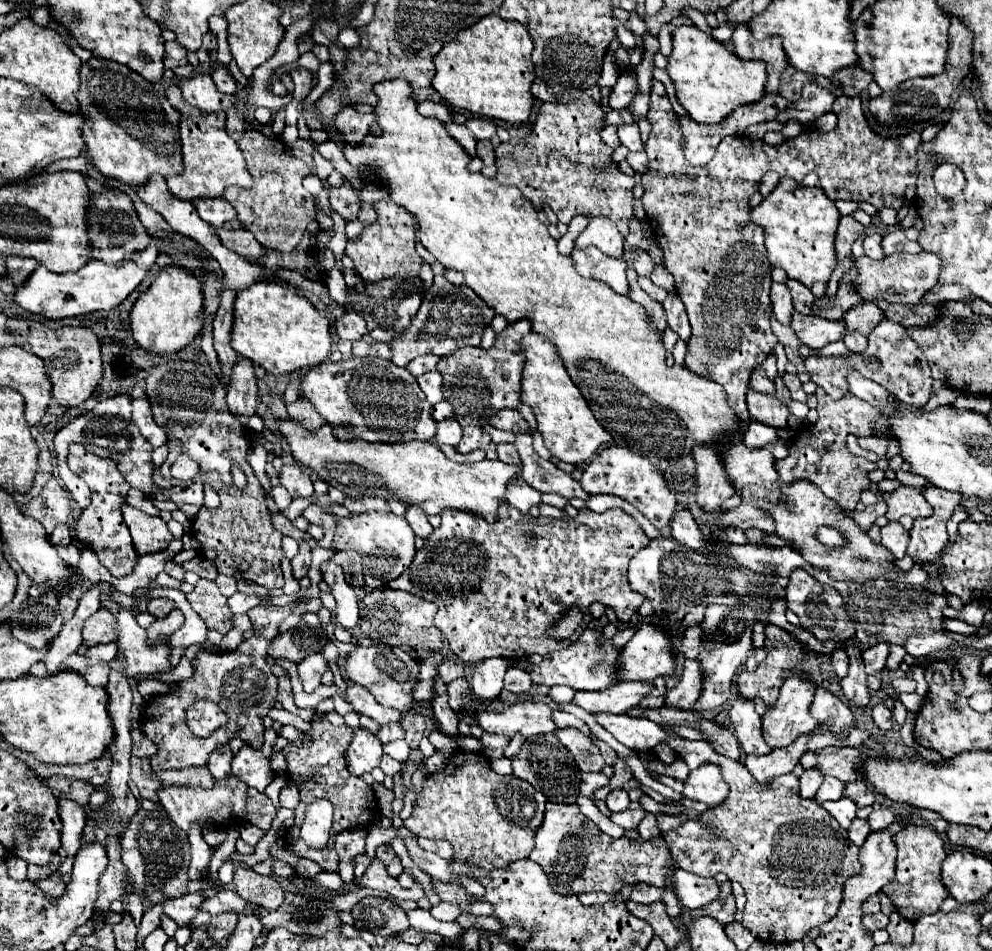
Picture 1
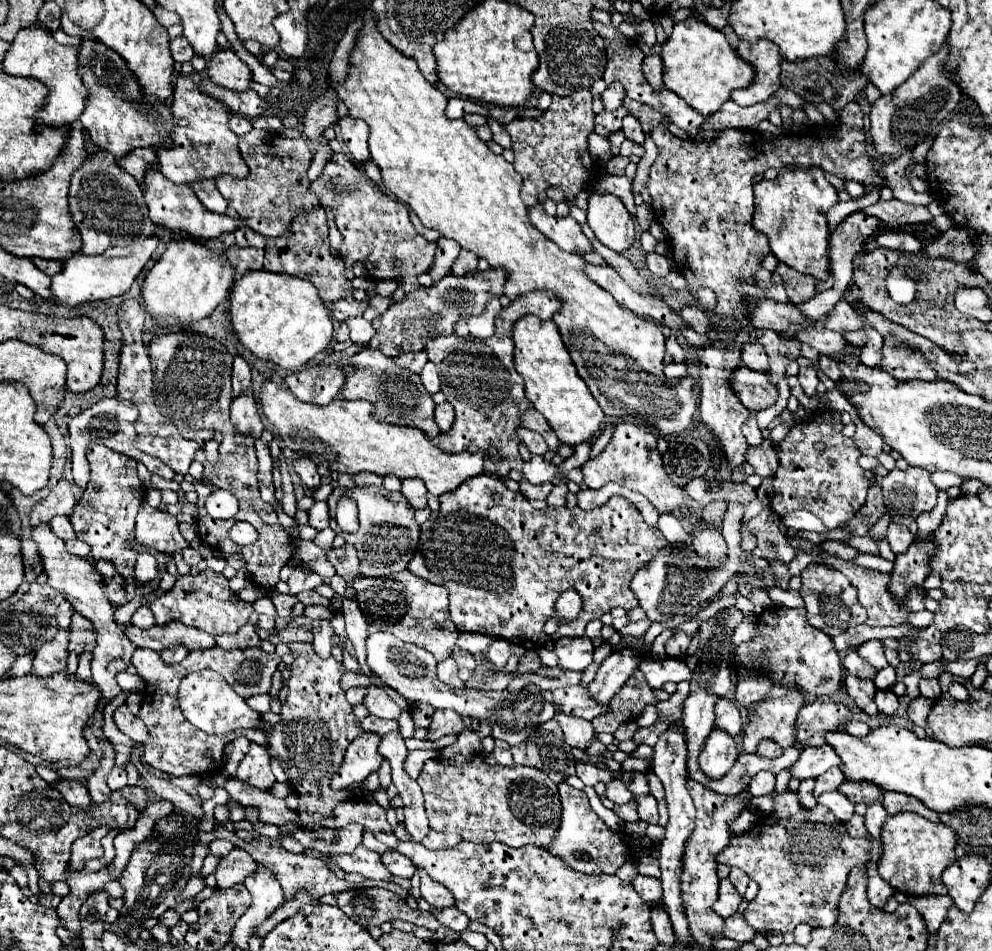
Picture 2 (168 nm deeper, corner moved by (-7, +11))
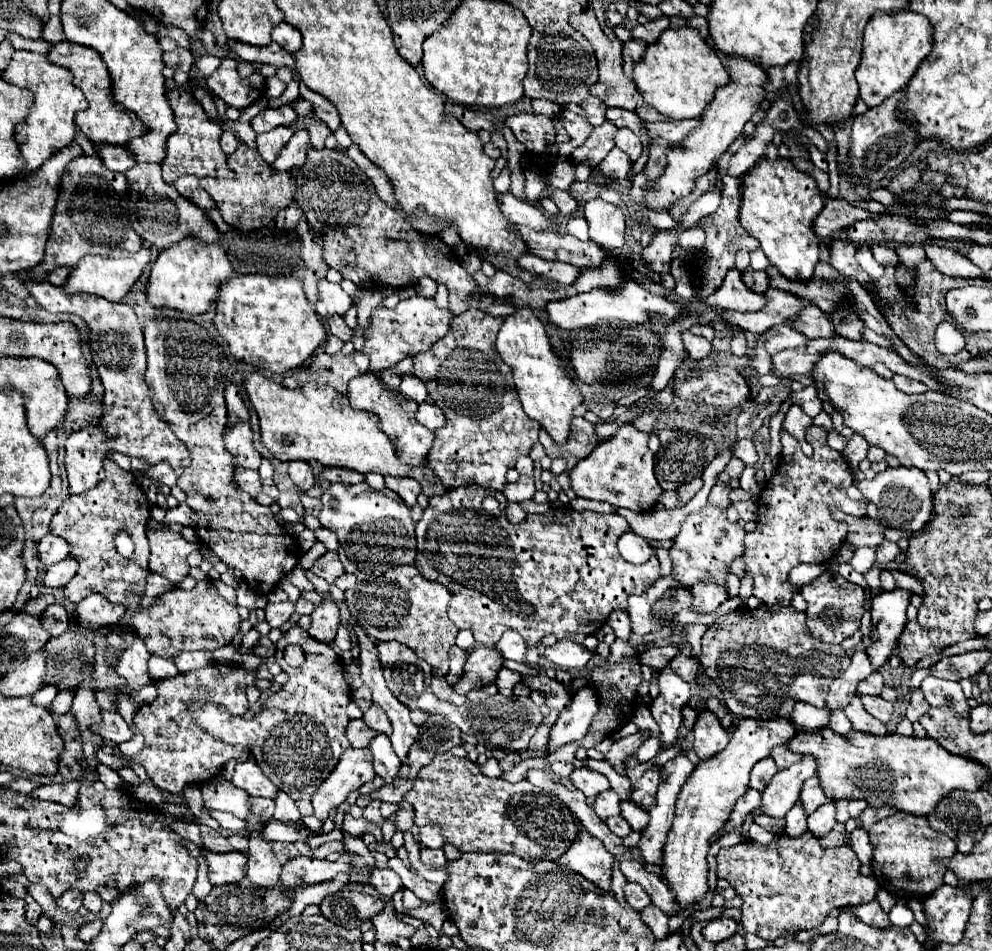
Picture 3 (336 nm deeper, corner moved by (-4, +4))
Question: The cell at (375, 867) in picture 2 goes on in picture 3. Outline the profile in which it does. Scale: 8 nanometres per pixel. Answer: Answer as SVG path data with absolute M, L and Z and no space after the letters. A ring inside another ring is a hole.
M345 853L339 861L329 863L329 861L319 861L311 859L307 855L293 855L281 865L281 885L287 887L303 887L303 885L315 885L323 881L331 881L339 871L345 871L349 867L349 855Z

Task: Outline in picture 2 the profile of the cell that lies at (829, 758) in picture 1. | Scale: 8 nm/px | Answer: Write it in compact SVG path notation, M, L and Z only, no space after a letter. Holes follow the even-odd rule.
M828 744L808 746L802 750L800 758L790 766L790 770L792 770L794 778L806 780L806 778L818 778L832 766L840 766L840 762L842 760L838 758L838 754L834 752L832 746L828 746Z

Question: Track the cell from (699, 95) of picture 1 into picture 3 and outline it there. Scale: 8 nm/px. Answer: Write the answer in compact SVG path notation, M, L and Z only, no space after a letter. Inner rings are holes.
M669 27L645 49L639 63L635 63L633 81L643 95L643 101L661 115L669 119L695 119L713 101L715 89L729 81L729 73L721 65L715 49L701 39L697 29Z

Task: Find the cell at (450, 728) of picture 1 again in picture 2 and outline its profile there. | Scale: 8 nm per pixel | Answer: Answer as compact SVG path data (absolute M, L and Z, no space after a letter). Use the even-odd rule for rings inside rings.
M436 710L432 716L432 724L428 728L428 740L438 740L446 734L458 736L464 730L464 720L460 714L454 714L454 710Z

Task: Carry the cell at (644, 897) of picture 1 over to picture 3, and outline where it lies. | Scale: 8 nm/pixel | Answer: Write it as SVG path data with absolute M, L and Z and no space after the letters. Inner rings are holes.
M625 883L625 901L637 911L645 909L647 905L651 905L651 899L643 891L643 887L637 885L637 883Z

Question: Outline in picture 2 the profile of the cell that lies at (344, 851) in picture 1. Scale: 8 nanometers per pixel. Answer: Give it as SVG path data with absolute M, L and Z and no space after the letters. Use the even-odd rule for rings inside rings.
M350 824L344 828L332 828L332 830L304 830L298 828L296 830L296 840L310 850L322 852L322 854L348 854L352 850L358 848L360 840L362 840L362 826Z

